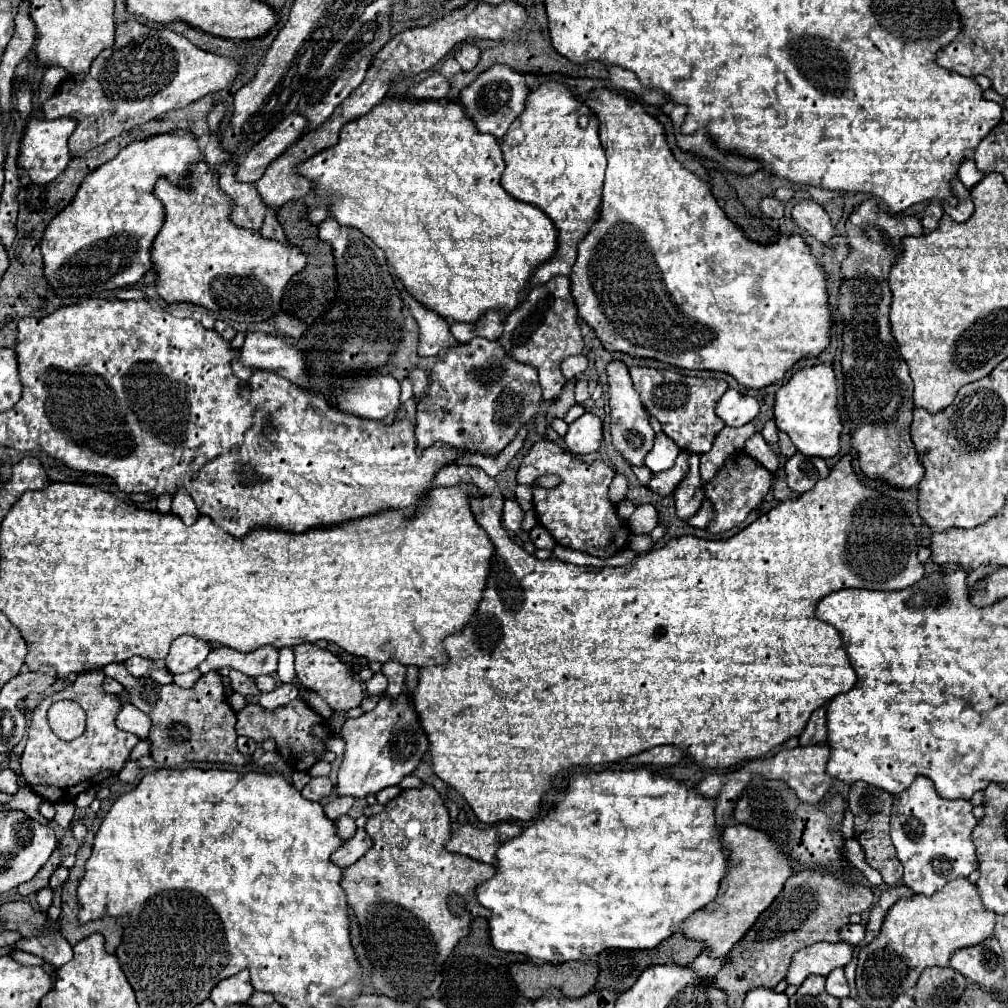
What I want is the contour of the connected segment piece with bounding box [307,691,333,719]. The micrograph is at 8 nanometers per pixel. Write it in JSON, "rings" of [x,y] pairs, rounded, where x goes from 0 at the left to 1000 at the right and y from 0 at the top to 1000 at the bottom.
{"rings":[[[307,686],[307,689],[305,689],[305,697],[307,697],[307,701],[311,703],[311,705],[314,705],[318,711],[322,711],[322,713],[326,713],[328,709],[330,709],[330,705],[328,705],[328,701],[316,691],[316,689],[313,689],[313,688],[309,688]]]}

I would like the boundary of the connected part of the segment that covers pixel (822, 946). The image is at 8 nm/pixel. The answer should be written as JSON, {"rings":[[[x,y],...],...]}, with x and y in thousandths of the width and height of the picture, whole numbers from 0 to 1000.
{"rings":[[[807,936],[789,945],[785,959],[779,967],[781,977],[795,977],[801,967],[822,967],[828,959],[838,959],[844,953],[846,938],[842,936]]]}

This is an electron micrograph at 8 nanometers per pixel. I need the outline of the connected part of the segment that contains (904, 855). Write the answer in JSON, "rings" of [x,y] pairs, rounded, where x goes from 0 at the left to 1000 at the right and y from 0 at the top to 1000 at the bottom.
{"rings":[[[914,769],[888,791],[884,803],[884,832],[898,860],[896,876],[908,886],[924,888],[936,882],[938,876],[949,870],[961,870],[969,862],[967,840],[963,836],[963,824],[969,813],[963,803],[965,799],[957,793],[941,795],[932,791],[926,777]]]}

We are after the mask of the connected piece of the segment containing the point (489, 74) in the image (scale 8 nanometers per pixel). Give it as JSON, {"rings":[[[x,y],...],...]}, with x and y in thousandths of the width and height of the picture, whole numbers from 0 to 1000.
{"rings":[[[489,64],[483,70],[479,70],[463,88],[457,90],[457,104],[463,108],[463,114],[471,120],[473,128],[477,132],[487,132],[493,138],[497,138],[505,124],[515,116],[515,112],[521,106],[523,98],[523,84],[515,70],[507,68],[505,64]]]}

